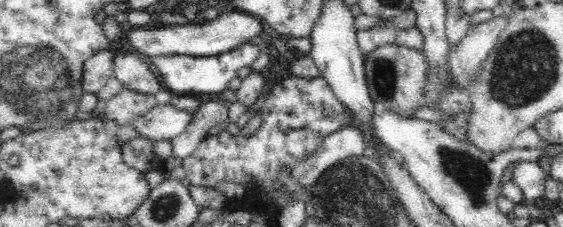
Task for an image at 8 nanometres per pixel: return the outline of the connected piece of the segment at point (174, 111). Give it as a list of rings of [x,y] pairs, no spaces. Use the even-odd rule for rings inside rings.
[[[171,103],[153,106],[143,116],[133,120],[140,136],[156,140],[171,140],[193,124],[195,111],[177,108]]]

